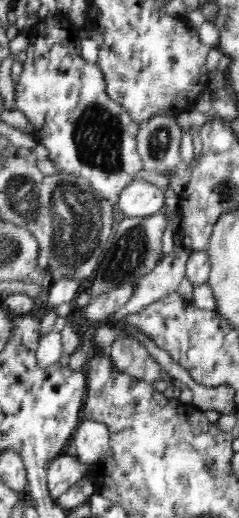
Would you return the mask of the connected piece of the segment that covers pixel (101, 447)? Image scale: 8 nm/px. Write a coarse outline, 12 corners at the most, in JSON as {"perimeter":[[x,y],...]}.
{"perimeter":[[79,422],[72,441],[82,463],[98,466],[110,447],[106,423]]}

